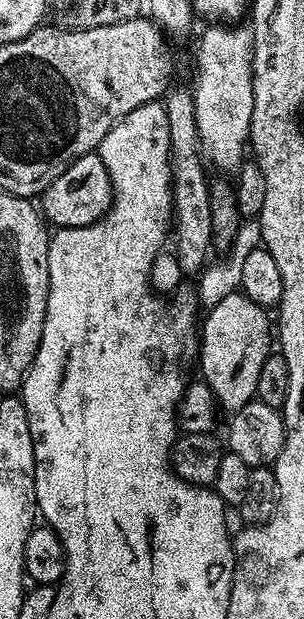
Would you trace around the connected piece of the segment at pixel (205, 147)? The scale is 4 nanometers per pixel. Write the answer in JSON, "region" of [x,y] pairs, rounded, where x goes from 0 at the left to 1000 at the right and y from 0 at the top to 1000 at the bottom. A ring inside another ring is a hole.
{"region":[[[697,39],[658,61],[645,84],[638,197],[668,257],[724,275],[793,270],[819,228],[829,194],[826,90],[832,50],[796,39]],[[651,213],[651,215],[648,215]],[[694,263],[694,265],[691,265]]]}

